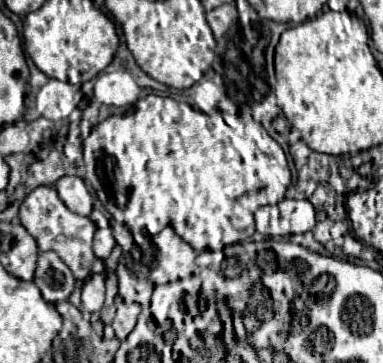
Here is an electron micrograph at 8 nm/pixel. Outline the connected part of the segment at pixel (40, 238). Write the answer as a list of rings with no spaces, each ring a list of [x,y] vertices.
[[[36,187],[20,205],[20,221],[26,227],[26,231],[36,239],[40,251],[58,253],[58,257],[70,267],[76,279],[84,281],[90,277],[92,263],[96,261],[96,255],[92,251],[92,237],[96,227],[88,217],[72,213],[62,203],[54,187]]]

